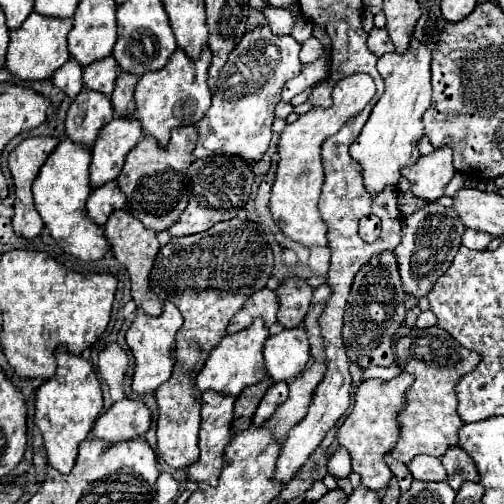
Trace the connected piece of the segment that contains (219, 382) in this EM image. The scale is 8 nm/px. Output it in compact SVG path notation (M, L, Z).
M254 318L254 322L236 334L228 334L222 338L222 342L210 352L202 372L196 378L196 386L206 392L206 390L216 390L222 394L232 394L238 396L246 386L252 386L260 382L266 376L266 366L264 366L264 342L270 336L268 328L264 326L262 318Z

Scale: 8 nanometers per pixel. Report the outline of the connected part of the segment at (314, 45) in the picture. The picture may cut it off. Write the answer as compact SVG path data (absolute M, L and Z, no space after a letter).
M310 38L310 40L306 40L306 42L302 44L302 50L300 50L300 60L302 60L304 64L314 62L316 58L320 58L320 56L322 56L322 52L324 52L322 42L320 42L318 38Z

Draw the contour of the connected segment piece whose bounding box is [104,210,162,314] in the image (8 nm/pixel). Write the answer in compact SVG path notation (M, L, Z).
M114 210L104 226L104 234L114 250L114 256L118 258L120 264L124 264L130 272L130 280L132 280L132 298L138 304L140 312L144 314L162 314L162 302L160 298L150 290L150 270L154 266L154 258L160 252L160 242L158 242L158 234L148 230L146 226L142 226L142 222L138 218L134 218L130 212L126 210Z

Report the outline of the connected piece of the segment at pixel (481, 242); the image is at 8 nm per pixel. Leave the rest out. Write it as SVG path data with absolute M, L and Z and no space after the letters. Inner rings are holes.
M466 230L462 236L462 244L470 250L486 250L490 240L492 240L492 236L484 234L480 230Z

